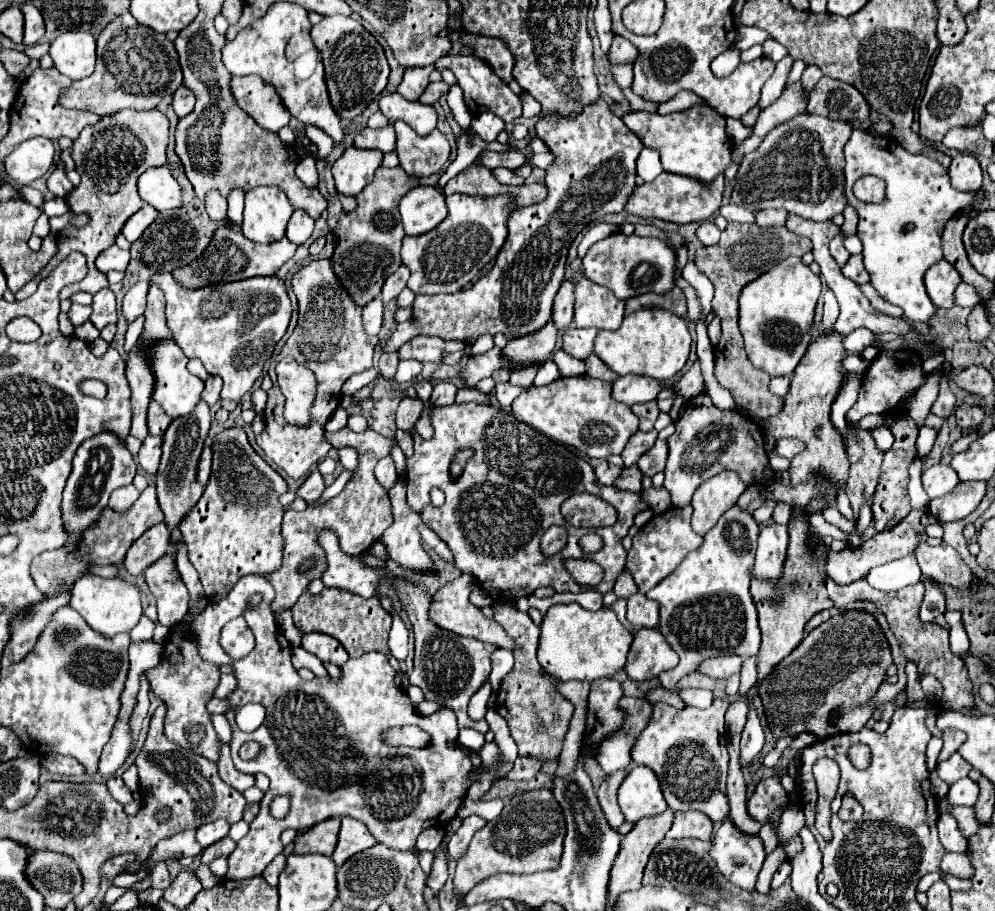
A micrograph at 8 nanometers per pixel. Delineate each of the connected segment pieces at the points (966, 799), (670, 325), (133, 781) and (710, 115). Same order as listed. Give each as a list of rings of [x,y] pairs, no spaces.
[[[961,778],[955,784],[951,784],[949,788],[949,802],[953,806],[973,806],[977,796],[979,796],[979,786],[977,782],[973,782],[971,778]]]
[[[639,310],[635,314],[629,314],[625,316],[619,330],[615,332],[603,330],[597,334],[597,340],[595,340],[595,354],[619,376],[641,374],[641,376],[651,376],[655,380],[667,380],[667,378],[673,378],[677,372],[681,372],[681,368],[689,358],[689,348],[691,348],[691,332],[687,328],[685,318],[675,316],[673,312],[667,312],[667,310]]]
[[[131,764],[131,766],[123,772],[121,778],[123,778],[125,784],[131,788],[131,792],[137,792],[137,790],[139,790],[139,776],[137,776],[137,766],[135,766],[135,764]]]
[[[707,104],[665,116],[657,112],[627,112],[621,118],[627,128],[631,128],[631,132],[643,140],[645,146],[651,146],[661,154],[665,172],[689,176],[709,184],[717,174],[725,172],[727,164],[731,162],[733,144],[725,134],[725,118]]]

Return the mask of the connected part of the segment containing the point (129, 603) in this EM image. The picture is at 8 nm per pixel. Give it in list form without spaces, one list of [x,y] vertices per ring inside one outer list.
[[[85,574],[81,576],[73,588],[71,588],[71,608],[75,608],[85,620],[87,624],[105,634],[105,636],[115,636],[119,632],[131,632],[139,618],[141,618],[141,594],[139,588],[121,580],[121,578],[101,578],[95,574]]]

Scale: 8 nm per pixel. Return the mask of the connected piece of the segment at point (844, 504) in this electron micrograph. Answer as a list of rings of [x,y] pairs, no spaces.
[[[843,488],[839,490],[839,496],[837,496],[837,508],[839,508],[839,512],[841,512],[847,520],[851,520],[853,524],[857,524],[857,518],[853,516],[853,510],[851,510],[849,498],[847,498],[847,494],[845,494],[845,490],[843,490]]]

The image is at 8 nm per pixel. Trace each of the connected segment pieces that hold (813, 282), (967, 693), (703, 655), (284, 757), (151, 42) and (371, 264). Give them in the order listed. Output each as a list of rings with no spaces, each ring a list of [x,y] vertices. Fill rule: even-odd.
[[[789,256],[775,268],[747,284],[739,296],[739,330],[747,356],[759,370],[775,376],[793,376],[799,360],[811,344],[811,324],[821,296],[821,280],[797,256]]]
[[[827,578],[827,592],[829,592],[829,598],[833,600],[833,604],[837,608],[843,608],[849,602],[857,602],[857,600],[877,604],[877,608],[885,614],[891,632],[897,636],[897,642],[899,642],[905,658],[915,662],[921,674],[933,674],[943,684],[943,688],[945,688],[943,698],[941,698],[943,706],[947,706],[947,708],[971,708],[975,704],[973,702],[973,684],[967,676],[965,664],[957,656],[953,656],[949,650],[949,630],[945,630],[937,622],[921,622],[917,618],[917,606],[921,606],[921,596],[923,596],[921,586],[923,584],[917,582],[917,584],[905,586],[905,588],[895,590],[895,592],[881,592],[881,590],[871,588],[865,578],[851,582],[849,586],[835,584],[833,580]]]
[[[731,506],[711,532],[705,534],[701,548],[687,554],[687,558],[657,584],[647,598],[659,602],[659,630],[671,648],[679,654],[679,664],[663,672],[661,684],[669,690],[677,688],[677,682],[697,672],[699,664],[707,658],[737,654],[755,656],[759,652],[761,632],[757,624],[757,608],[749,592],[751,564],[757,550],[759,524],[751,512]]]
[[[245,576],[233,586],[233,590],[223,600],[211,602],[207,606],[207,610],[201,616],[197,616],[191,626],[191,634],[193,634],[195,646],[197,646],[202,659],[210,662],[212,657],[215,662],[219,660],[220,654],[223,660],[219,660],[219,664],[231,662],[233,676],[237,678],[237,686],[227,698],[229,710],[225,712],[225,718],[229,720],[231,730],[233,730],[231,732],[233,738],[231,738],[229,746],[231,746],[231,758],[235,762],[235,768],[245,774],[263,772],[271,780],[271,786],[259,804],[261,810],[259,810],[257,818],[251,822],[249,834],[237,842],[237,848],[229,856],[229,870],[227,870],[225,878],[245,880],[245,878],[259,876],[265,870],[265,866],[275,856],[281,854],[283,844],[281,844],[279,836],[283,830],[309,828],[315,822],[327,820],[331,816],[351,816],[355,820],[361,820],[369,828],[369,832],[375,836],[377,842],[385,844],[387,848],[395,848],[395,850],[411,850],[417,856],[419,850],[415,848],[415,842],[417,842],[419,834],[425,828],[435,828],[439,824],[445,826],[447,820],[451,820],[457,814],[471,784],[475,784],[479,780],[481,772],[485,770],[483,764],[479,768],[475,768],[473,762],[469,760],[469,756],[465,752],[459,752],[457,746],[447,746],[447,740],[457,740],[455,712],[451,708],[441,708],[431,716],[421,716],[411,706],[407,706],[403,690],[393,684],[395,670],[389,664],[389,656],[383,652],[367,652],[359,658],[349,658],[343,666],[341,682],[335,682],[331,678],[323,678],[323,680],[315,678],[311,682],[301,680],[299,674],[295,672],[295,668],[291,666],[291,644],[285,640],[281,630],[277,628],[273,612],[269,610],[269,604],[273,598],[275,598],[275,592],[263,576]],[[253,594],[261,594],[261,604],[255,608],[249,606],[249,600]],[[239,616],[245,618],[247,626],[251,628],[251,632],[255,636],[255,648],[249,652],[249,656],[245,656],[241,660],[229,660],[225,656],[225,652],[221,650],[221,646],[217,644],[217,638],[219,638],[223,624],[233,618],[239,618]],[[249,702],[259,702],[267,710],[265,722],[251,734],[241,732],[233,720],[233,708],[239,704],[249,704]],[[403,724],[419,724],[421,730],[429,732],[433,744],[429,748],[407,748],[407,746],[385,744],[383,732],[393,726],[403,726]],[[249,740],[257,742],[261,750],[253,760],[245,762],[239,758],[239,750],[242,743],[249,742]],[[279,794],[291,796],[291,810],[283,820],[275,820],[269,814],[269,804]]]
[[[125,12],[115,18],[97,38],[99,60],[95,64],[95,72],[89,78],[73,82],[59,96],[59,104],[71,110],[89,110],[97,116],[115,114],[123,108],[131,110],[151,110],[155,108],[163,96],[173,94],[179,84],[179,60],[173,48],[173,42],[165,38],[165,34],[151,32],[151,28],[143,28],[135,18]]]
[[[401,166],[395,168],[379,168],[375,178],[363,192],[357,194],[357,208],[353,212],[341,212],[337,226],[331,230],[335,240],[335,252],[331,258],[333,272],[345,286],[347,294],[353,298],[355,306],[363,308],[371,300],[381,296],[381,288],[399,266],[401,266],[401,242],[405,238],[401,216],[399,216],[399,200],[413,186],[419,184],[419,178],[409,176]]]

